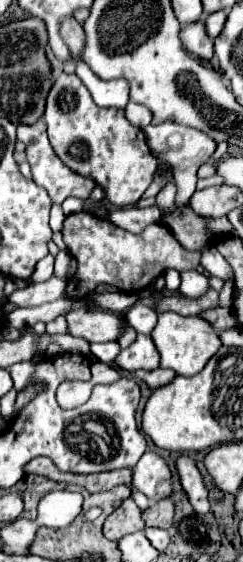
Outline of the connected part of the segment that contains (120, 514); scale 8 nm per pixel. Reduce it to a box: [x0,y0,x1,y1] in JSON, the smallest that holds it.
[104,498,144,540]

